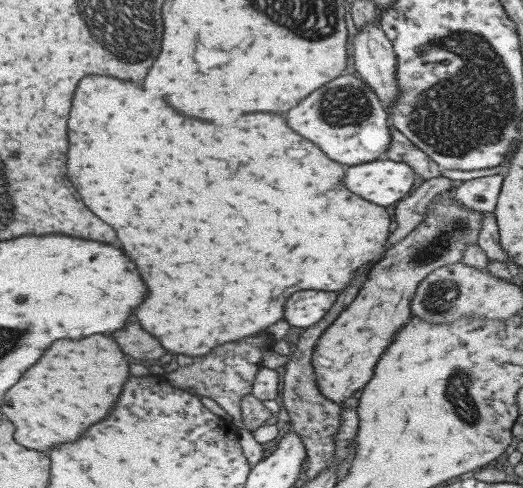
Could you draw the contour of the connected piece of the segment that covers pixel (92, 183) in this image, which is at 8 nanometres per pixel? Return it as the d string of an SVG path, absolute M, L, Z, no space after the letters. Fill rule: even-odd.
M94 76L94 78L86 78L86 82L82 82L82 86L78 88L80 90L74 96L74 110L70 116L70 182L78 186L78 192L82 194L86 206L90 206L90 210L94 210L104 222L114 226L114 230L118 230L118 238L124 246L124 252L134 262L138 262L138 266L144 270L142 278L146 280L148 286L152 286L148 288L150 294L146 298L146 302L152 302L152 304L142 304L134 312L134 316L136 318L184 318L184 320L138 320L142 328L154 334L166 350L176 352L176 354L188 354L188 356L206 356L220 344L254 336L284 318L284 304L294 292L310 290L310 288L342 290L352 282L354 278L352 272L358 266L364 266L370 261L376 264L385 256L386 251L392 248L390 246L392 218L386 207L378 206L370 200L366 202L366 199L352 194L344 184L344 176L350 166L342 166L330 160L322 150L318 150L316 144L296 134L282 118L282 112L250 112L250 114L238 114L238 118L218 118L218 120L192 118L188 114L182 118L182 114L178 114L178 110L174 110L170 102L162 102L162 98L154 98L154 94L146 94L142 88L130 82L114 80L108 76ZM184 340L188 344L190 342L198 342L198 344L192 344L196 346L194 350L174 350L178 342L184 342Z

